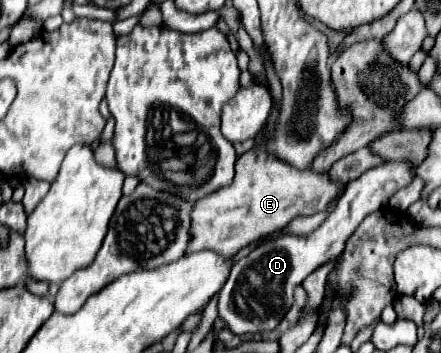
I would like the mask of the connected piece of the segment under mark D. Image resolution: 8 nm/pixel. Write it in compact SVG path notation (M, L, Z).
M386 161L378 167L372 167L346 185L346 191L340 197L336 209L314 233L304 237L282 235L252 249L232 267L228 281L220 291L218 313L224 323L238 335L272 331L290 309L294 287L300 285L304 277L308 277L308 273L312 273L316 267L324 265L332 257L338 257L360 221L364 221L366 215L388 205L390 197L398 189L412 183L412 177L414 169L412 165L408 165L408 161Z

